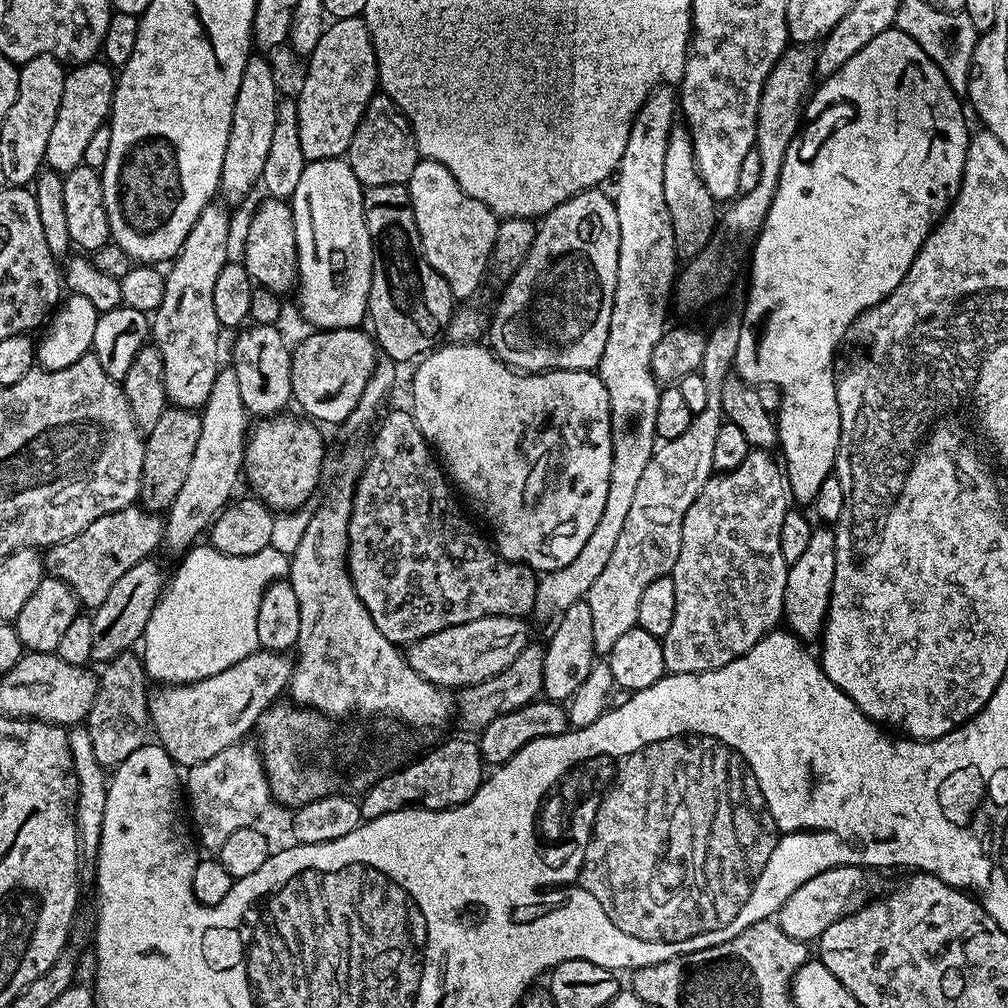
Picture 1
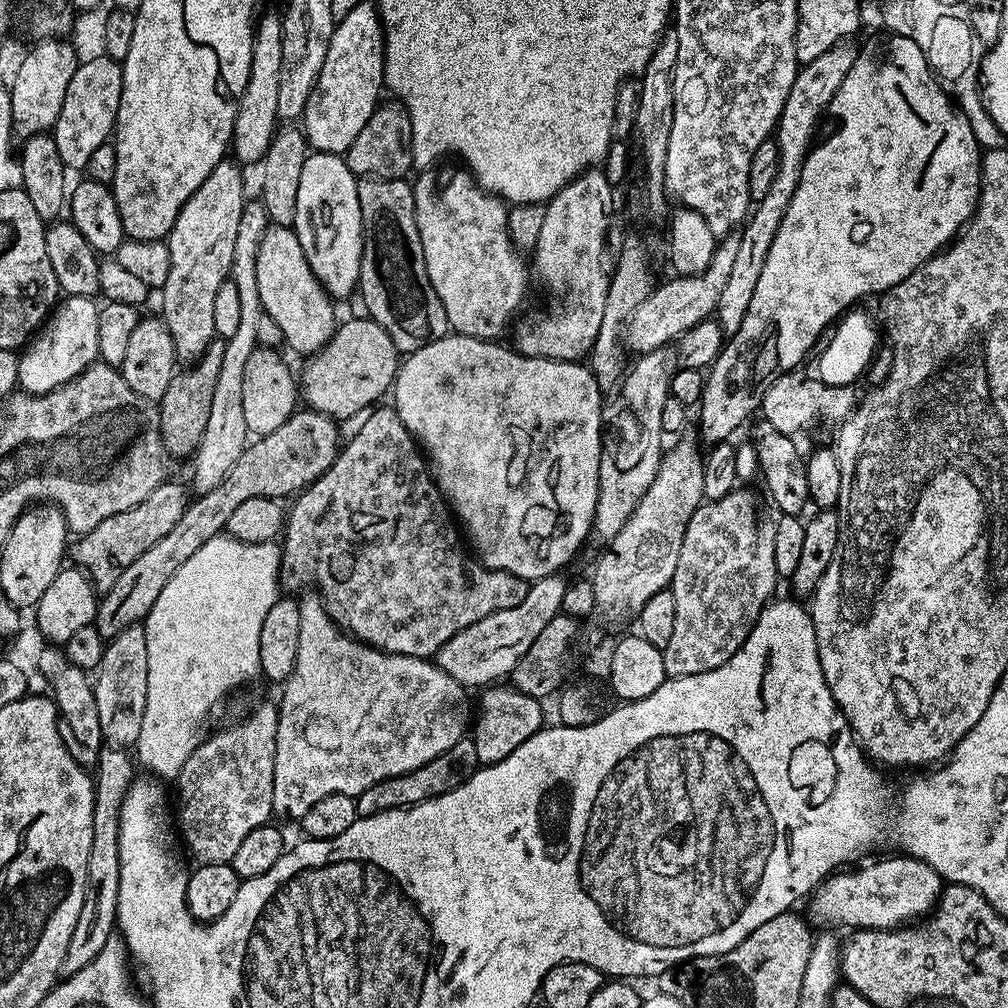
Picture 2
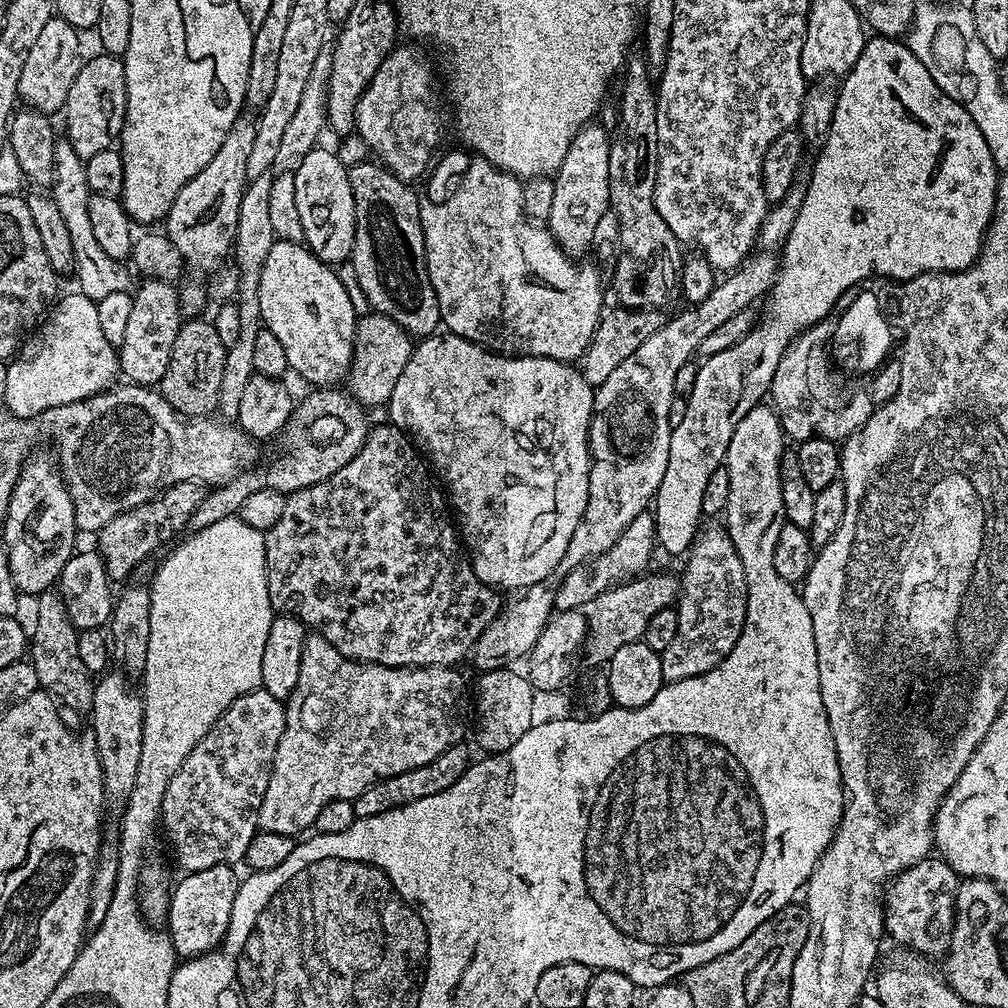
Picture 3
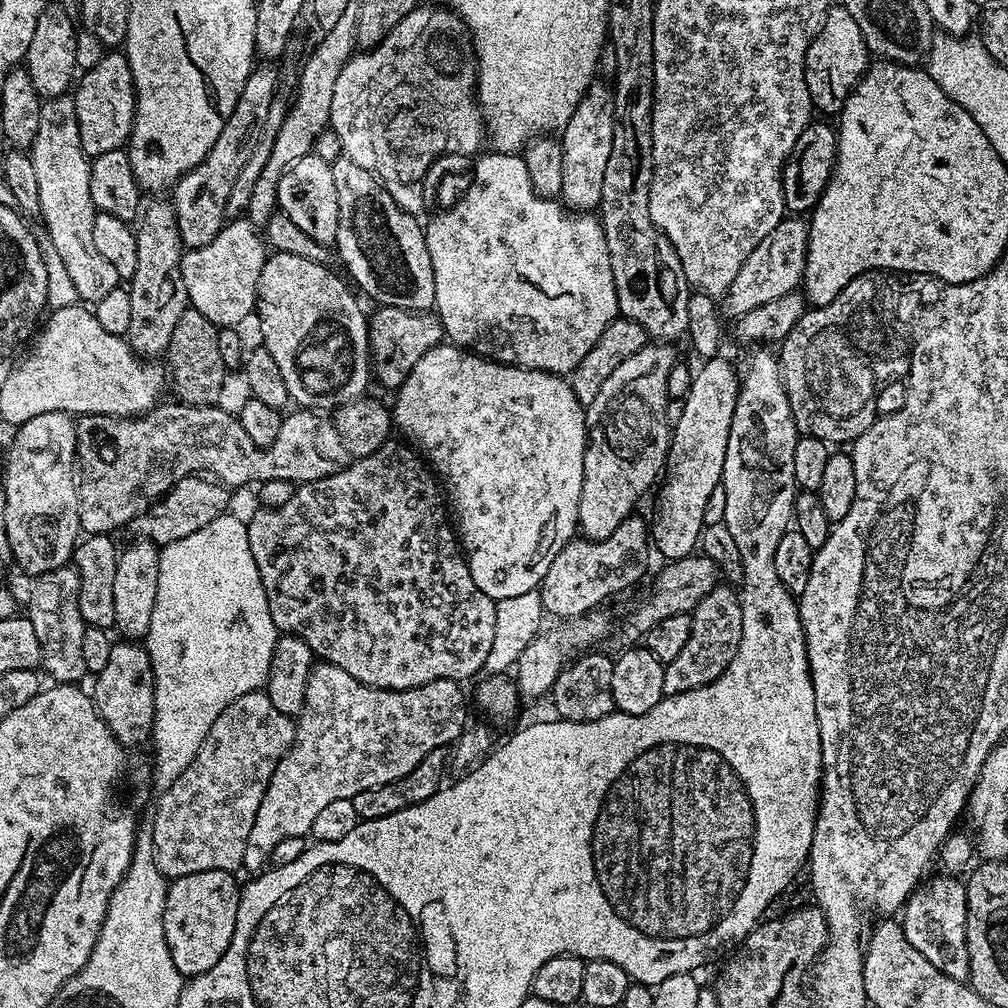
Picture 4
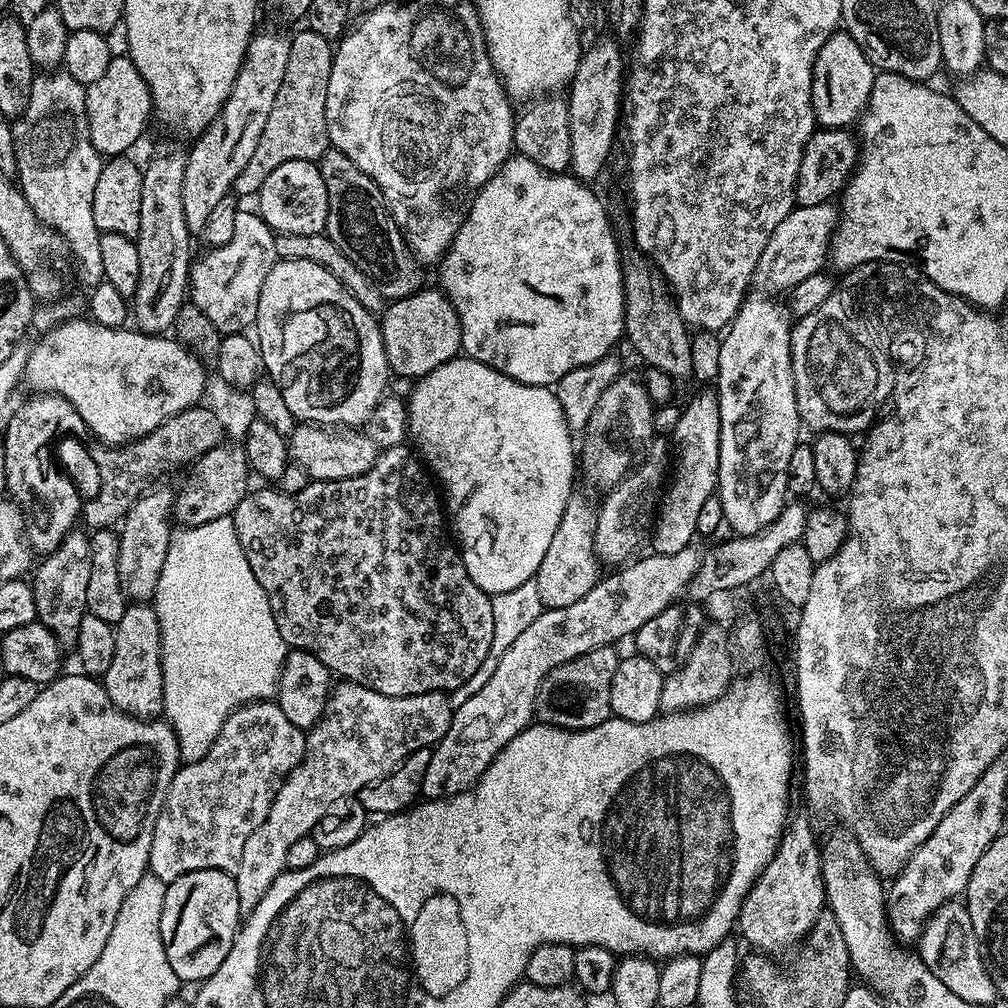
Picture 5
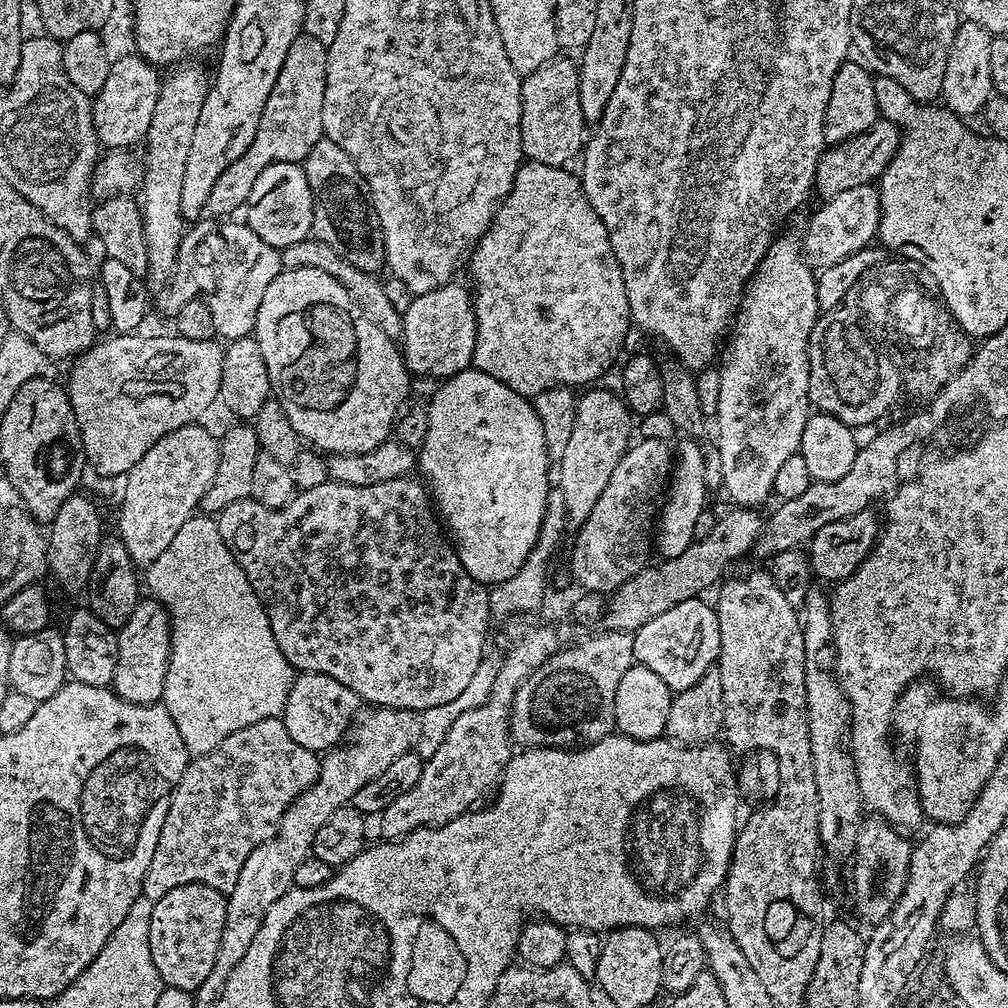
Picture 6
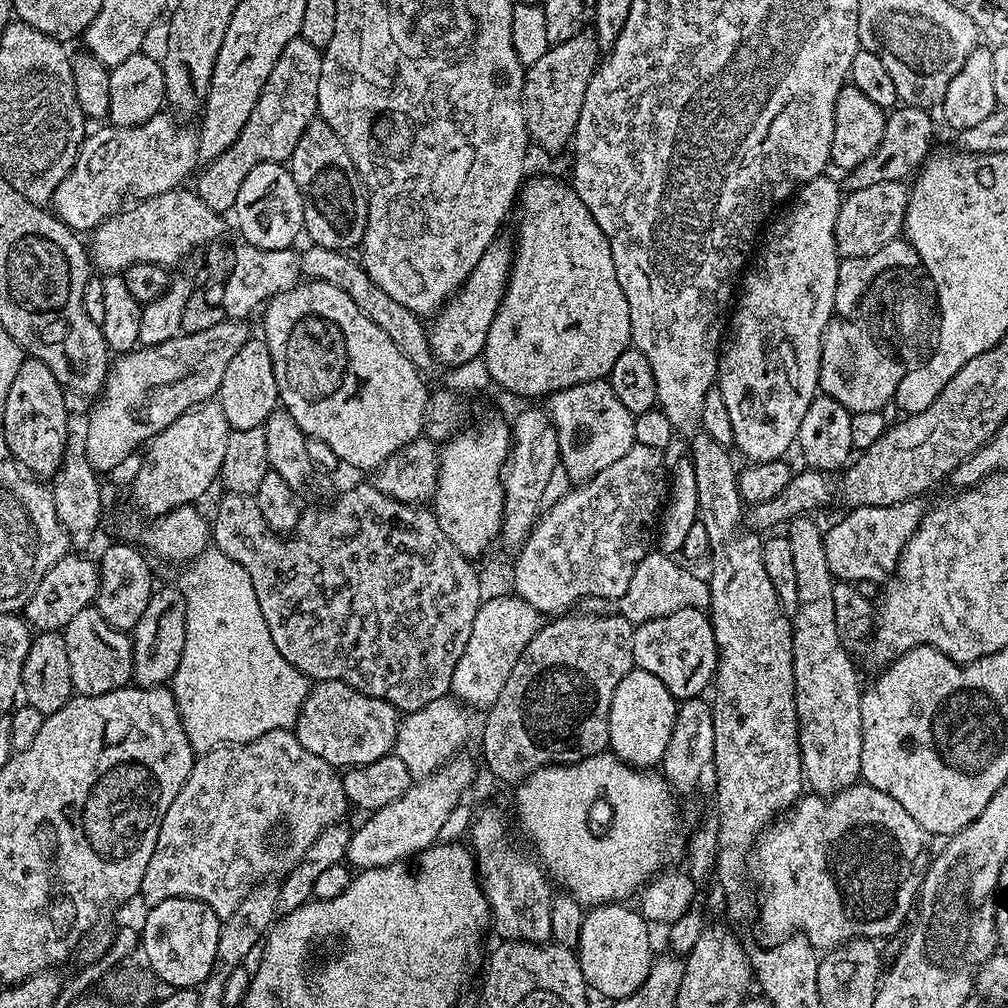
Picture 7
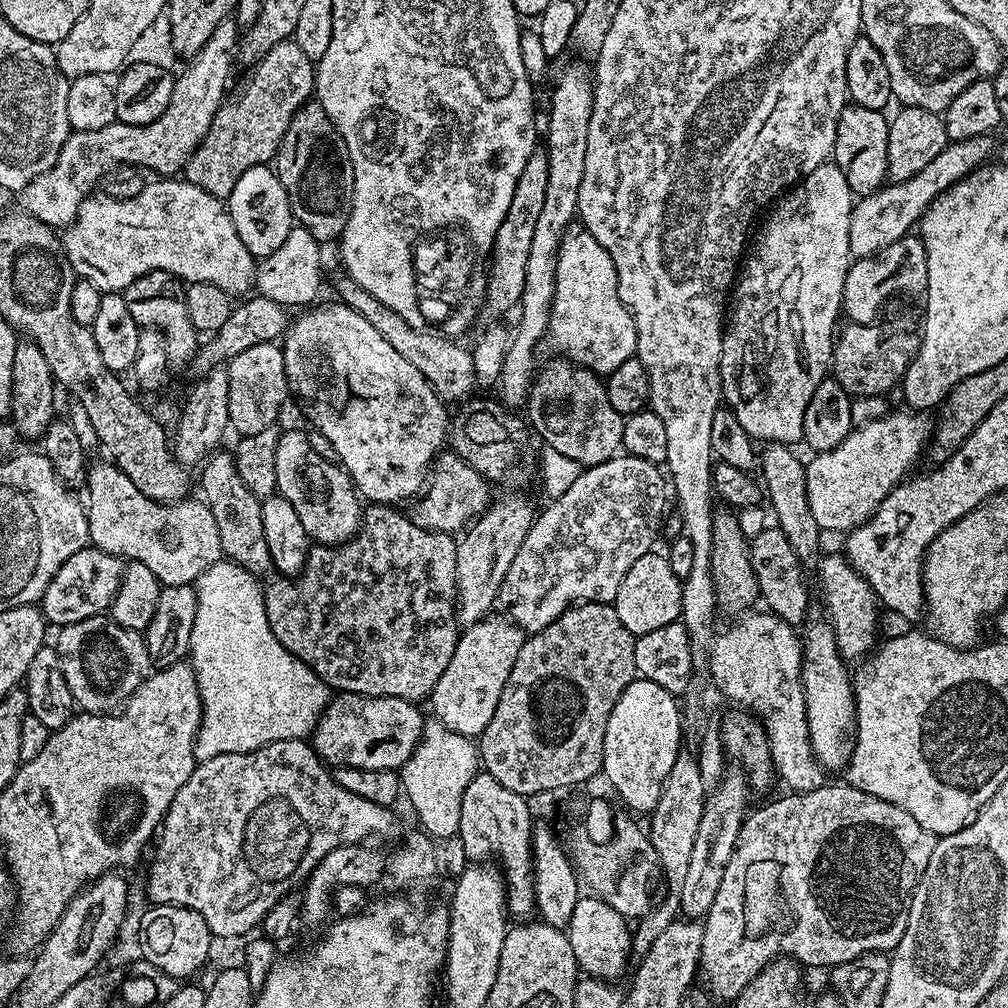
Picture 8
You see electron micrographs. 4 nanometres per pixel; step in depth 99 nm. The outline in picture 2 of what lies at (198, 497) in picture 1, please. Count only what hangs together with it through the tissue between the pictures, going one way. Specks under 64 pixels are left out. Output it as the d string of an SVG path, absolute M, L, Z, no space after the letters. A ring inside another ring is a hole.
M259 198L249 199L242 210L242 222L238 222L238 235L234 241L234 258L230 261L228 275L230 281L238 288L241 317L238 330L223 341L222 368L218 373L218 382L215 383L214 398L211 399L210 418L207 419L206 430L202 434L202 442L197 446L192 463L193 493L199 494L214 490L226 474L238 462L245 448L250 443L250 433L246 426L246 417L242 410L242 378L246 374L246 361L258 346L258 318L262 315L260 299L258 298L258 248L262 243L262 236L270 226L266 206Z

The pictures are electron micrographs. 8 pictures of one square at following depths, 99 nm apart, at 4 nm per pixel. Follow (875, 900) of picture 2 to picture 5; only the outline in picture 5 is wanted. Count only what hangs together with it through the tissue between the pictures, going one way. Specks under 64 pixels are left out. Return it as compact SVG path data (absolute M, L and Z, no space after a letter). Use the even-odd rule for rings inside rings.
M960 898L947 900L924 921L918 941L918 955L922 962L926 962L934 978L939 978L950 990L954 990L958 998L966 998L966 1002L974 1002L978 1006L997 1003L996 984L986 971L986 962L972 929L972 913L969 905L962 901Z

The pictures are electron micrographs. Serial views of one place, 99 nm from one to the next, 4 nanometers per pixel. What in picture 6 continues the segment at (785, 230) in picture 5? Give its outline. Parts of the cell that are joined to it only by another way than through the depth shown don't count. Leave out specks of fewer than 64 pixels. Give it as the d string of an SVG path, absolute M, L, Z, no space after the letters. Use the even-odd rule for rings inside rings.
M871 184L854 186L850 190L842 190L842 194L823 201L819 206L821 208L813 214L808 229L802 235L804 259L813 269L829 268L850 258L850 254L863 253L877 239L880 231L879 187Z

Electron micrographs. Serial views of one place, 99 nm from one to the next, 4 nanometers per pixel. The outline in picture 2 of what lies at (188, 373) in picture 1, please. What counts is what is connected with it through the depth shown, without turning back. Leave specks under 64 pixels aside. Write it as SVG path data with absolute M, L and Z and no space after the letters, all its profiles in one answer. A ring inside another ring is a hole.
M225 158L190 194L186 206L178 214L166 243L170 250L170 274L162 289L160 304L164 307L162 319L174 338L176 358L180 362L196 362L217 339L214 328L214 298L222 284L229 279L230 261L234 258L234 241L238 222L246 203L244 176L235 159Z

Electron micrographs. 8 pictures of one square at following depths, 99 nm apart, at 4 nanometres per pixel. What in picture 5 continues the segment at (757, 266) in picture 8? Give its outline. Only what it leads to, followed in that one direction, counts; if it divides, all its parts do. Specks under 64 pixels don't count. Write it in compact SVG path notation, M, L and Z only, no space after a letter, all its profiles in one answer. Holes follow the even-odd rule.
M749 295L740 305L730 327L720 340L718 354L720 369L714 381L720 402L718 495L724 511L723 523L727 527L732 527L731 531L737 536L758 536L764 532L774 522L774 518L778 518L789 495L790 454L794 454L798 443L796 431L801 431L802 425L794 394L794 374L790 354L793 321L788 320L790 312L785 305L784 308L764 296Z

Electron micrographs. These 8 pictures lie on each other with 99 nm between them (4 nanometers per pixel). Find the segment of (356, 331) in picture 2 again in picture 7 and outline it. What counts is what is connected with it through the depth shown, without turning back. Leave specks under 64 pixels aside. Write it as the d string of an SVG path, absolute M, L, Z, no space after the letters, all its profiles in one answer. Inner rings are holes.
M501 234L495 240L490 242L486 254L478 258L478 266L466 278L466 282L456 291L455 296L449 299L448 303L435 313L434 319L428 328L428 345L432 348L433 357L440 360L449 369L458 368L463 363L469 362L470 359L483 357L484 347L486 346L486 334L490 334L490 322L494 322L494 314L498 314L500 303L504 297L504 291L508 285L508 276L512 273L512 253L514 244L507 235Z

